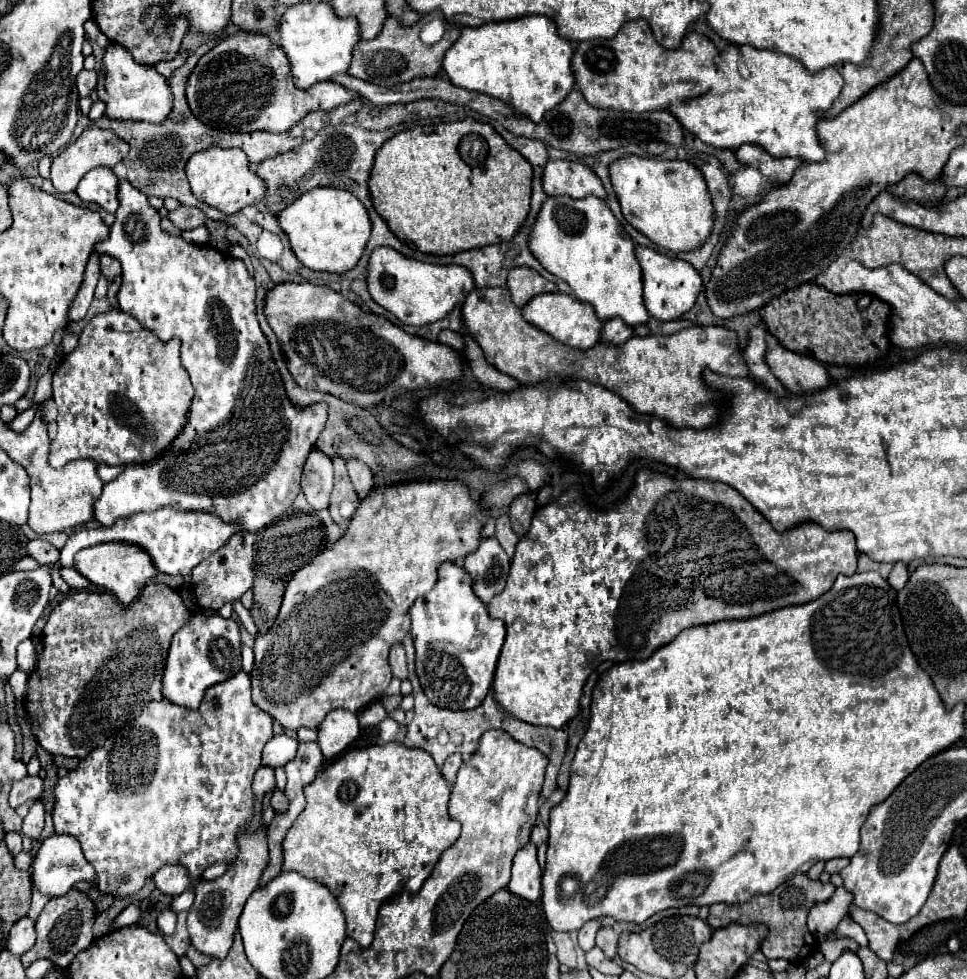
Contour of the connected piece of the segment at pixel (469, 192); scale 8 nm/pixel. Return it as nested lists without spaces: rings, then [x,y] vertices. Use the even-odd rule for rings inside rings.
[[[462,119],[402,131],[386,141],[374,161],[370,193],[376,211],[386,219],[392,233],[422,253],[448,255],[496,245],[514,239],[530,213],[532,167],[488,123]]]

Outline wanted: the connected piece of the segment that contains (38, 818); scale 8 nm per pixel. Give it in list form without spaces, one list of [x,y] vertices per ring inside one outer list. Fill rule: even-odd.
[[[38,799],[38,801],[30,807],[28,815],[24,817],[22,835],[30,837],[30,839],[38,839],[42,827],[44,827],[44,803]]]

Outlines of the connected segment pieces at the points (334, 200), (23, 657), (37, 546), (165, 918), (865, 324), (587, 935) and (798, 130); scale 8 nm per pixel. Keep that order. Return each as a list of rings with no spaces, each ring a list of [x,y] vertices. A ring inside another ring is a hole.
[[[320,187],[306,191],[300,199],[278,213],[278,223],[288,233],[290,247],[298,261],[314,271],[342,275],[354,269],[370,239],[370,217],[366,215],[366,207],[362,207],[356,195],[346,189]]]
[[[26,639],[22,645],[18,645],[18,653],[16,653],[16,665],[20,671],[24,671],[26,675],[30,673],[30,669],[34,669],[34,645],[32,639]]]
[[[40,539],[30,541],[26,553],[34,557],[40,565],[52,565],[58,561],[58,555],[60,555],[60,551],[54,545],[50,545],[48,541],[40,541]]]
[[[162,909],[162,913],[158,915],[158,927],[164,933],[172,933],[176,927],[176,913],[172,909]]]
[[[804,283],[792,291],[782,293],[780,297],[766,303],[762,309],[762,319],[768,327],[768,331],[790,351],[818,359],[826,365],[866,365],[870,361],[876,361],[884,357],[890,349],[888,331],[890,331],[890,315],[892,309],[882,299],[874,295],[864,293],[852,293],[852,295],[836,295],[828,289],[816,285],[816,283]]]
[[[588,921],[580,931],[578,931],[578,945],[582,951],[590,951],[594,947],[594,935],[600,929],[600,921]]]
[[[730,45],[724,49],[718,67],[724,77],[722,85],[716,85],[704,97],[674,103],[670,107],[684,129],[720,149],[738,149],[740,145],[750,143],[766,149],[774,157],[800,157],[802,161],[826,159],[826,149],[816,135],[816,125],[824,119],[824,113],[832,107],[844,87],[844,79],[836,67],[812,75],[786,55],[748,45]],[[740,57],[744,57],[750,67],[748,79],[738,71]]]

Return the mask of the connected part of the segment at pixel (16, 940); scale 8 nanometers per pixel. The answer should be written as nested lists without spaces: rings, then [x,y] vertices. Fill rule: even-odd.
[[[22,917],[10,929],[10,935],[8,935],[8,941],[6,941],[6,949],[10,951],[10,955],[24,955],[26,951],[30,951],[34,941],[36,941],[34,923],[28,917]]]

